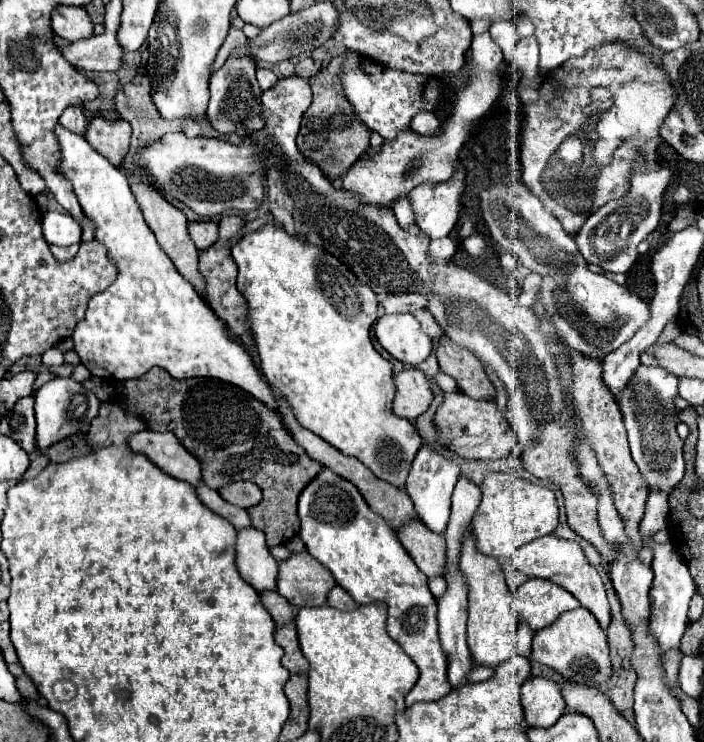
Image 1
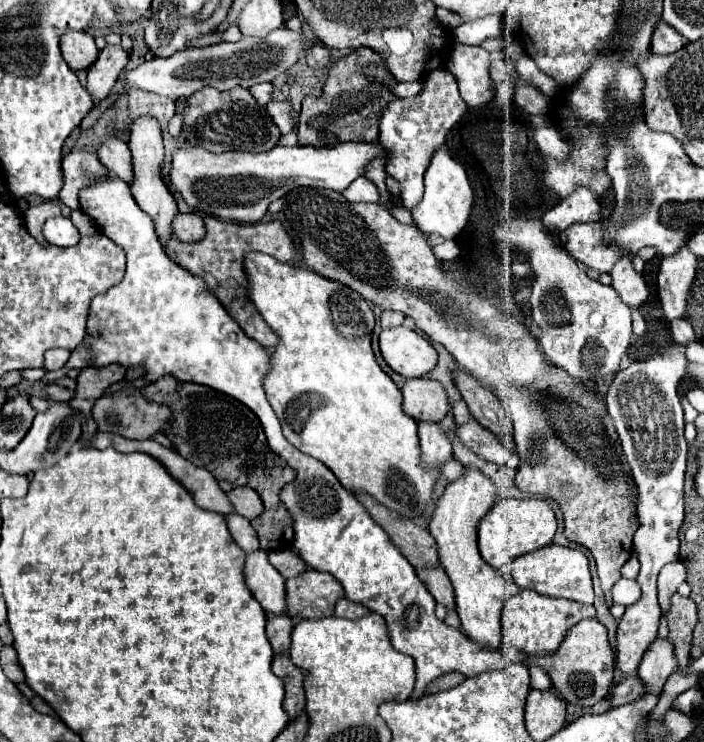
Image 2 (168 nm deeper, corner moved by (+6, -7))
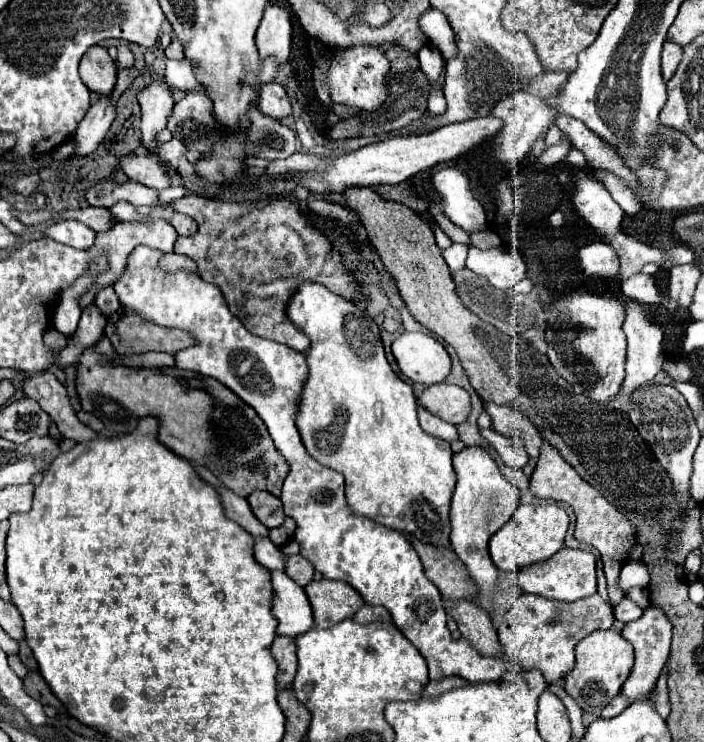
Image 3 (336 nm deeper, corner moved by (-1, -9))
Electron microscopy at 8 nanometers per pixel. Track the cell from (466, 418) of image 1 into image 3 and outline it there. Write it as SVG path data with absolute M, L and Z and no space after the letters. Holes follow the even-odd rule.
M482 429L480 435L496 449L496 453L504 459L504 463L512 469L522 469L528 461L528 453L522 445L522 441L512 439L512 437L504 437L492 429Z

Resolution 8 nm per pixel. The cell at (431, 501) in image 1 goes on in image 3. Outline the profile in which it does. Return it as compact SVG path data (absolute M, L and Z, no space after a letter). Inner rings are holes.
M418 409L418 419L420 419L420 427L432 435L432 437L438 437L438 439L444 439L444 441L456 441L458 439L458 429L456 425L450 425L438 417L434 417L432 413L428 413L426 409Z

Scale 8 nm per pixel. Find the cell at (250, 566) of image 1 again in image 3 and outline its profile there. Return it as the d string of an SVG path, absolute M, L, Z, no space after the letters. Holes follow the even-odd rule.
M272 571L274 597L270 611L278 619L278 635L296 637L314 625L310 603L300 585L296 585L286 573Z

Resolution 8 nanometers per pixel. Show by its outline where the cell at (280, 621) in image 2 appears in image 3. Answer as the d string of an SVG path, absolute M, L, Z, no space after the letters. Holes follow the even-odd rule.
M276 635L272 643L272 655L278 663L278 687L290 687L296 675L296 643L292 637Z

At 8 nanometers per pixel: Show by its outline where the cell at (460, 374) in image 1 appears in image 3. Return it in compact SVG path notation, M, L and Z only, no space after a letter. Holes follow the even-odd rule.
M486 403L486 411L492 419L492 429L500 435L516 437L524 441L524 447L532 459L538 459L538 449L542 445L542 437L538 429L516 409L496 403Z

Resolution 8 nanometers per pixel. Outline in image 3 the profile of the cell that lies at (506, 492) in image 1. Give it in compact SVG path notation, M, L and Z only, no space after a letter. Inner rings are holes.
M518 505L512 519L500 527L490 539L490 557L500 571L518 571L530 563L552 557L564 547L568 515L558 505Z

